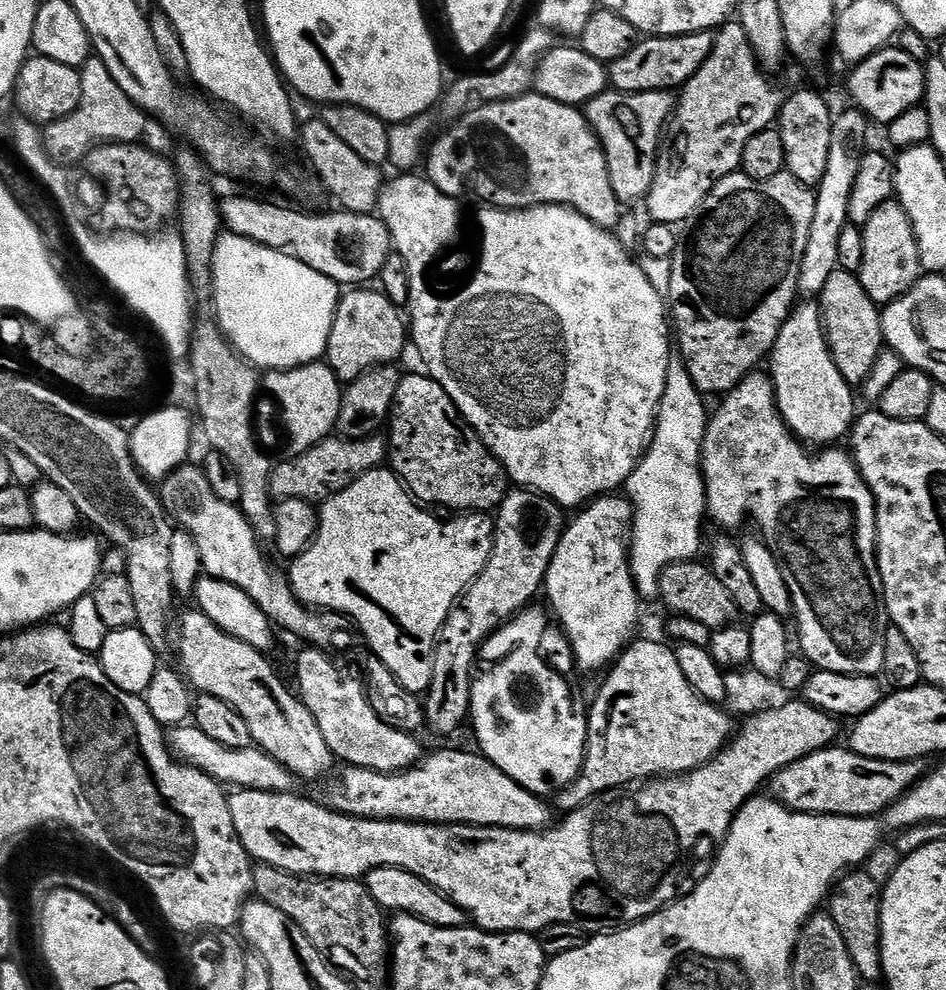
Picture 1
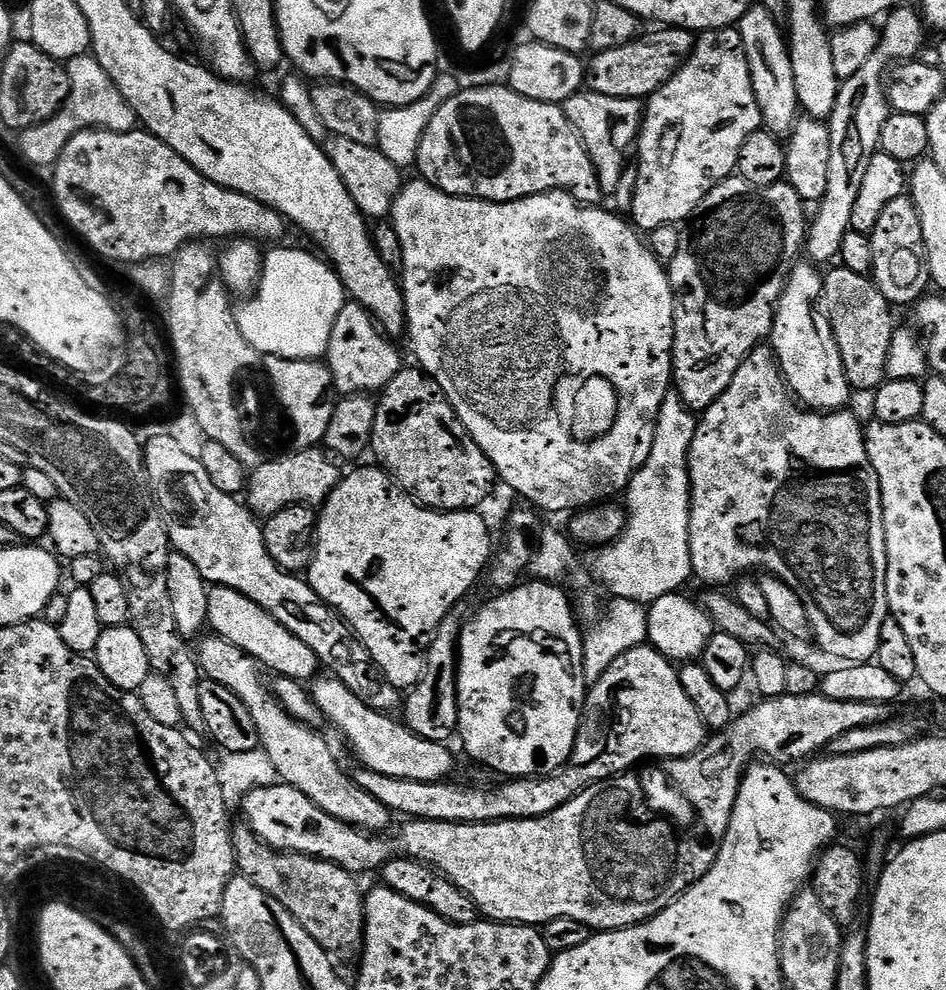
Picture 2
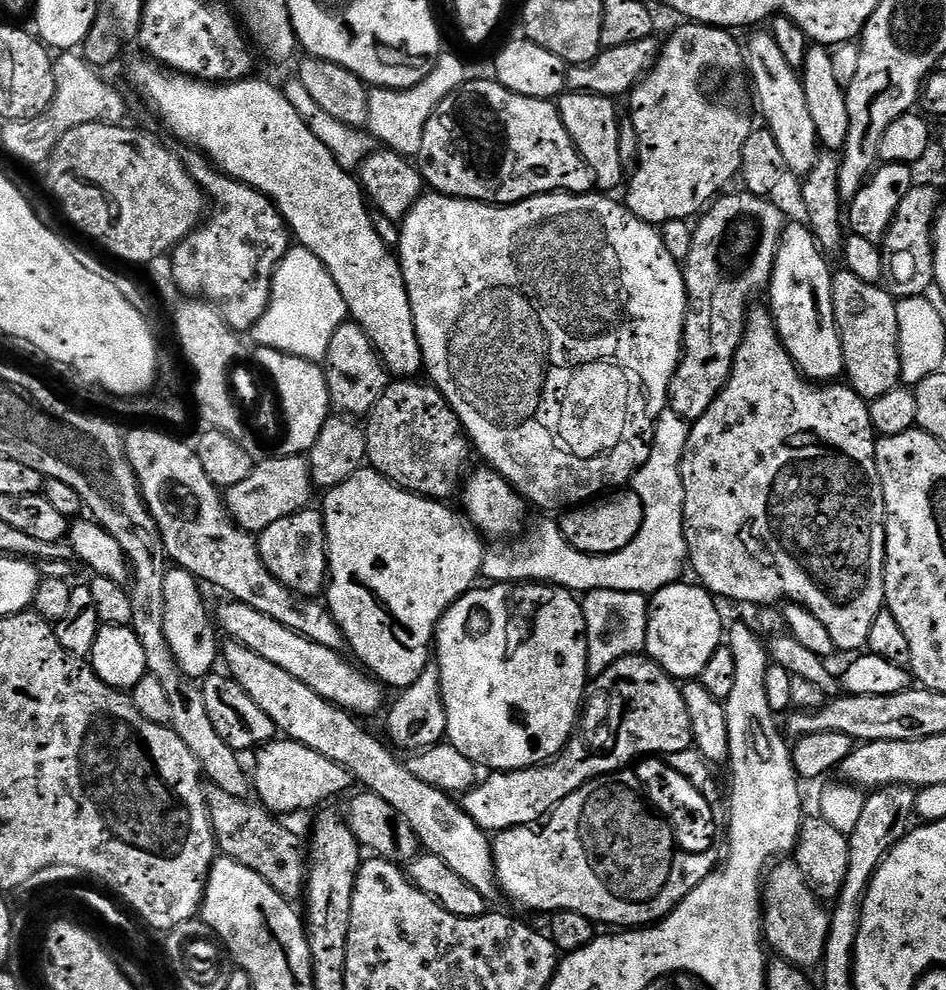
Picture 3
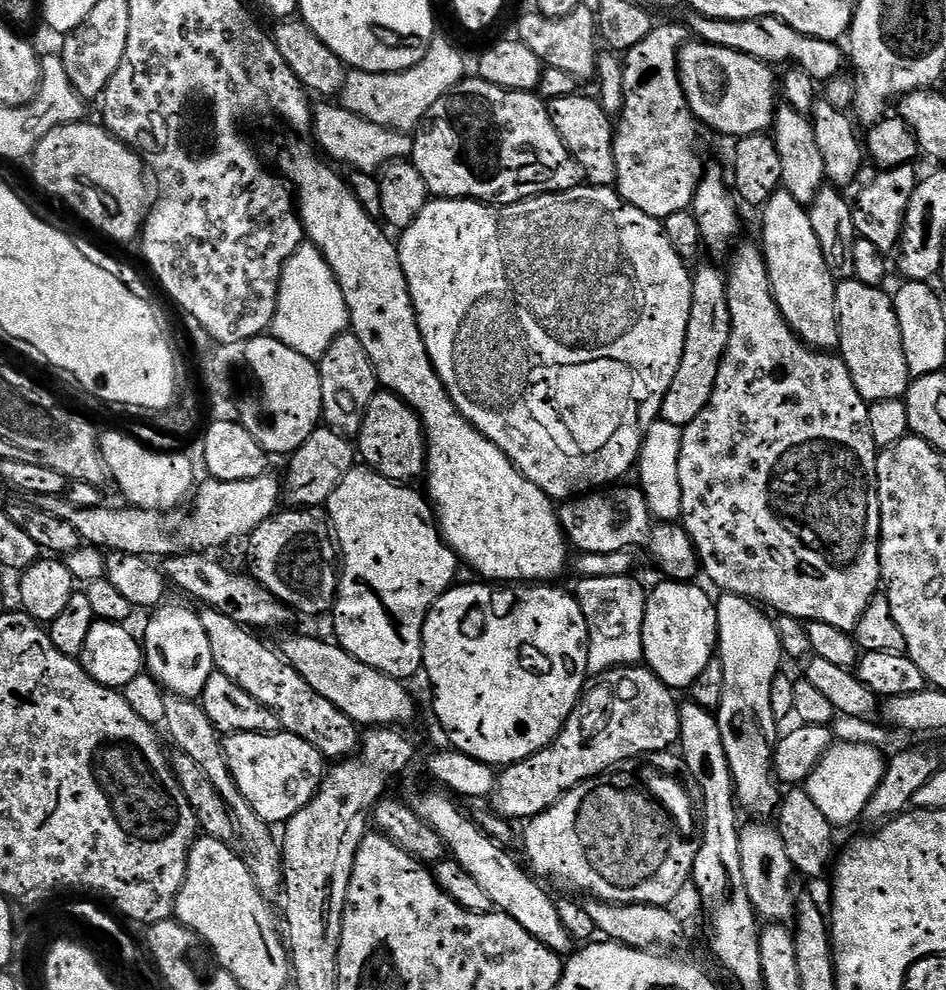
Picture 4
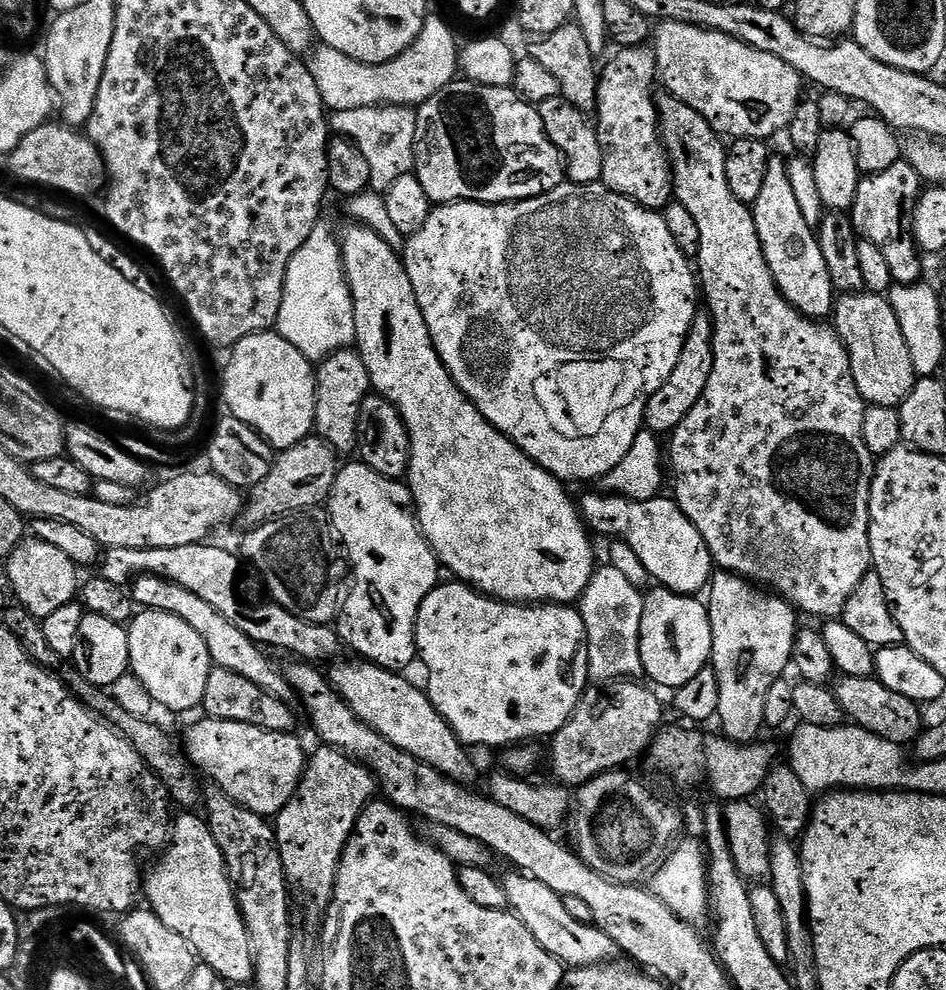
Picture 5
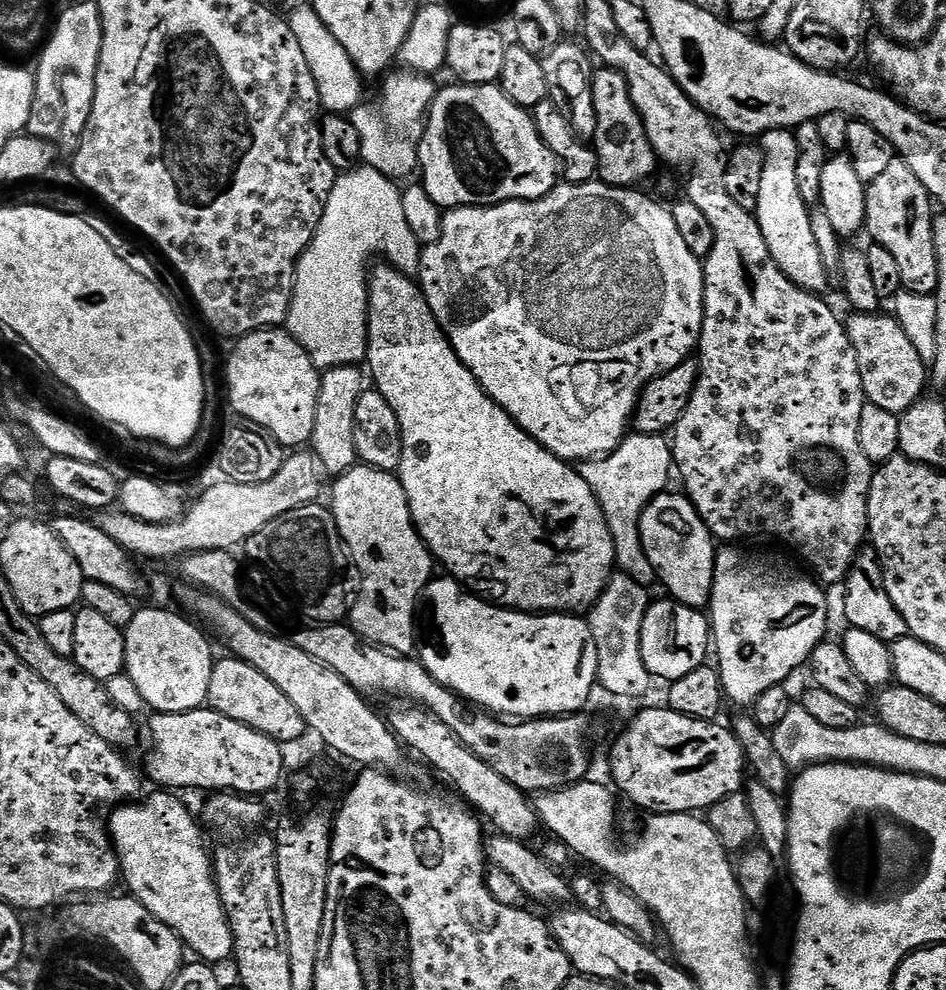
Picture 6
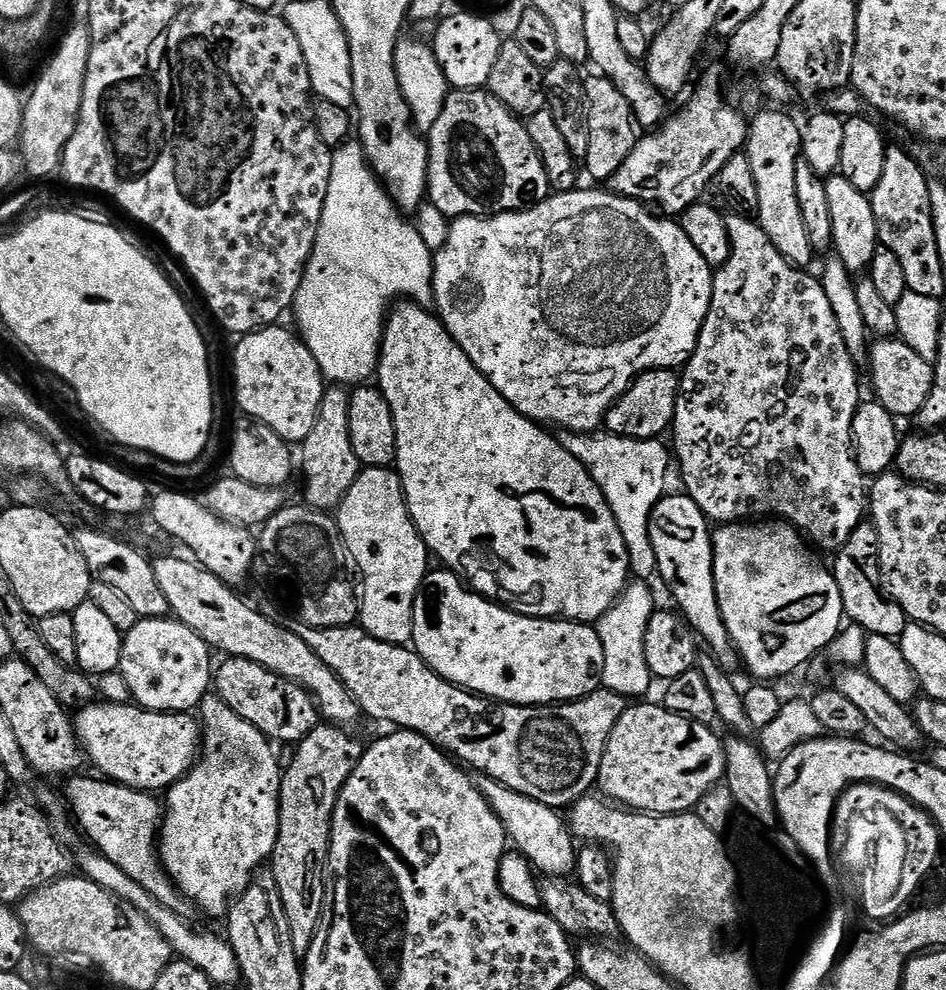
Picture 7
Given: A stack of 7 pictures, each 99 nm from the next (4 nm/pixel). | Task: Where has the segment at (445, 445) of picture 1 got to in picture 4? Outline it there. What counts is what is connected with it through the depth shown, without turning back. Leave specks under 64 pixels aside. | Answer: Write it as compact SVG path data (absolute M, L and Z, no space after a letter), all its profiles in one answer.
M387 390L377 391L366 410L358 437L358 456L372 471L397 484L411 485L426 472L426 437L419 414L402 398Z

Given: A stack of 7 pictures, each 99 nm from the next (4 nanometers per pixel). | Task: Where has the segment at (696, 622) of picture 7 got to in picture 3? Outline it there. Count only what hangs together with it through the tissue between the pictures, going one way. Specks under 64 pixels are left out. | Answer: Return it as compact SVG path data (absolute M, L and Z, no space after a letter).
M612 490L567 509L561 516L564 517L559 517L558 523L564 537L578 550L601 556L622 550L622 546L626 546L636 537L644 521L644 507L636 492Z

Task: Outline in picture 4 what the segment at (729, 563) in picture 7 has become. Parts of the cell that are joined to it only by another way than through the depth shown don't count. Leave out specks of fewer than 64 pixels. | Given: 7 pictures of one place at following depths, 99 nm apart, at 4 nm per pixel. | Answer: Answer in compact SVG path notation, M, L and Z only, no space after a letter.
M729 592L721 595L715 606L718 659L726 674L722 702L715 709L716 721L722 730L722 746L726 746L739 807L745 813L753 812L756 818L771 817L778 808L778 784L774 779L778 721L770 706L770 690L774 678L781 675L780 659L784 660L786 653L780 644L780 631L776 629L773 617L759 603Z

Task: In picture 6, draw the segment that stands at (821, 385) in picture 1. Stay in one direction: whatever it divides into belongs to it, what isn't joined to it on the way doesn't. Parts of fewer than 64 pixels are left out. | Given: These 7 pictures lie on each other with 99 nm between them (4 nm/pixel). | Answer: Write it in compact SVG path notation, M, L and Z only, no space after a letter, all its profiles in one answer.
M787 128L770 130L759 137L759 146L764 151L762 166L762 187L758 193L755 218L766 238L766 246L782 274L790 278L802 290L824 294L830 283L818 242L814 242L812 212L805 204L802 194L798 194L798 142Z

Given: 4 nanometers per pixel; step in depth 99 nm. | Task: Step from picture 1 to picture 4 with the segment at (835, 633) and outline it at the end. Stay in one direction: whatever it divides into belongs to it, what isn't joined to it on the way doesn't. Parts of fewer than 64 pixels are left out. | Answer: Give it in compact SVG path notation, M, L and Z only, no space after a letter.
M748 244L745 248L737 250L736 257L732 260L732 265L726 268L726 279L728 282L728 309L730 310L730 318L732 319L730 342L726 346L726 354L720 363L718 378L714 382L714 394L710 394L710 402L706 402L702 414L698 414L698 418L694 418L694 422L690 422L683 428L682 450L678 458L678 482L682 486L682 510L680 511L682 527L688 531L692 545L696 547L696 555L700 557L700 567L703 575L708 575L721 588L719 590L721 593L727 594L733 592L739 596L747 596L749 600L767 606L773 613L780 616L793 616L801 622L826 622L843 632L849 634L855 633L858 622L866 610L866 606L878 595L878 589L882 584L880 574L880 503L878 502L878 486L876 485L876 457L878 449L874 438L870 438L870 426L868 425L869 401L863 400L858 394L858 390L854 386L854 378L850 378L850 370L846 370L846 362L840 359L839 355L833 354L828 350L809 348L793 332L792 327L784 321L782 314L778 310L778 302L772 293L772 283L768 281L768 263L765 262L764 253L757 245L755 248L754 245Z

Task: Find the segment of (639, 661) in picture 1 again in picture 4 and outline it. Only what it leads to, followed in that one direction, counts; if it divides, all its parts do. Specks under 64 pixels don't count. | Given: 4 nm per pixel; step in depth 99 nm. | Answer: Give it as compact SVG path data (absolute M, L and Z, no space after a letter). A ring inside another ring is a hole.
M629 666L627 668L611 668L608 672L602 673L600 677L595 681L596 688L589 687L587 691L583 693L580 697L580 703L577 704L576 709L568 715L567 720L564 721L564 728L561 732L556 735L556 741L550 746L546 746L542 750L538 750L538 754L534 754L530 758L518 761L517 764L509 764L499 773L496 790L492 793L490 797L491 807L495 809L499 815L507 818L509 821L519 822L527 821L529 818L542 814L550 806L554 806L559 802L565 794L568 793L571 788L577 788L583 780L592 780L596 776L605 775L615 764L620 764L623 760L628 760L631 756L643 757L645 754L651 752L663 752L665 750L671 749L673 745L677 743L680 739L680 704L678 700L675 700L673 689L668 688L667 685L663 683L652 672L651 668L647 666ZM286 731L234 732L223 737L224 757L232 777L250 802L254 814L273 826L287 824L320 788L326 771L326 757L310 742Z

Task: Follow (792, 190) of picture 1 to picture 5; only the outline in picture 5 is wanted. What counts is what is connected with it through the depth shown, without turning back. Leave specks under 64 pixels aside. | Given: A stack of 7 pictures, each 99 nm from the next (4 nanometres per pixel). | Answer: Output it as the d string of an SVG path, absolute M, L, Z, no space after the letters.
M700 310L692 319L692 328L684 340L684 349L678 358L678 366L666 378L666 382L657 392L648 399L648 405L644 411L644 424L647 431L657 434L671 434L677 426L698 406L698 398L702 398L702 392L706 390L706 384L710 382L710 370L714 370L714 342L712 341L712 317L707 311Z

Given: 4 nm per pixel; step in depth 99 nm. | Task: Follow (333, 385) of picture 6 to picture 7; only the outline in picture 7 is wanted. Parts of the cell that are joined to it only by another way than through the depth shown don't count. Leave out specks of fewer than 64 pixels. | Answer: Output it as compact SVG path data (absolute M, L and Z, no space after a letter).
M328 386L320 403L320 413L314 422L314 430L302 441L304 448L304 500L309 508L336 510L346 498L350 486L360 477L362 465L354 446L350 446L350 422L348 401L350 392L344 386Z

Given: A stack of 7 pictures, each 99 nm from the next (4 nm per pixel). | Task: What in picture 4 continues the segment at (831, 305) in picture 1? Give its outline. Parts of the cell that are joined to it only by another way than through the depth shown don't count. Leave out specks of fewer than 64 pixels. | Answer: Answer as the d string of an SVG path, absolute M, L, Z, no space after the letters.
M856 279L841 280L836 285L836 332L840 335L840 347L838 355L840 359L846 362L846 370L850 370L850 378L854 378L854 386L858 390L858 394L863 400L869 402L874 400L898 400L908 394L908 386L910 383L910 373L906 366L906 350L902 350L902 330L898 326L898 314L896 306L891 295L884 293L883 287L875 288L874 286L866 286L866 282L858 282Z

